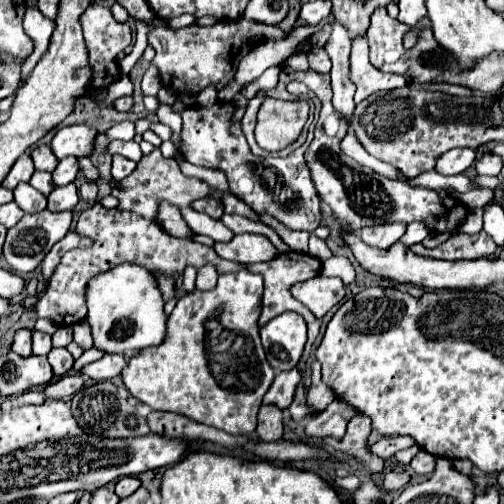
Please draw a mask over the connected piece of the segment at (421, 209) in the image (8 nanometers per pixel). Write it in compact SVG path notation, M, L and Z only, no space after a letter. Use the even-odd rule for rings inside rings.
M286 65L281 69L279 81L275 88L265 92L265 96L289 100L292 98L286 87L290 81L302 81L314 95L322 101L322 111L320 119L316 123L314 131L314 141L308 147L308 167L312 173L312 181L316 185L316 191L324 203L330 205L334 211L334 217L344 223L352 225L354 229L362 229L368 225L382 225L382 223L392 223L392 221L422 221L430 227L432 233L444 233L450 229L456 229L464 219L458 207L446 207L442 197L434 189L426 187L412 187L402 181L390 181L372 169L360 165L358 161L346 157L340 149L340 141L346 137L348 131L348 121L332 107L332 87L330 87L330 77L316 73L312 69L308 71L293 71Z

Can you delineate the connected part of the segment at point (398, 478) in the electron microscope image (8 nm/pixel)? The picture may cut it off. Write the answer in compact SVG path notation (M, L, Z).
M390 471L390 473L384 477L384 485L382 485L382 487L388 489L388 491L398 491L398 489L406 487L410 479L412 479L412 477L410 477L408 471L402 471L402 473L394 473L394 471Z

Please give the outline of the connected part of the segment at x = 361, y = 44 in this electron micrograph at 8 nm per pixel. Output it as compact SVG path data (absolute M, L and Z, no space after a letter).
M364 33L356 35L354 41L352 41L352 69L350 69L350 77L358 85L356 87L356 95L354 95L354 103L364 101L374 91L380 91L380 89L390 91L390 89L406 85L404 77L396 79L396 75L376 71L376 67L370 65L370 61L368 61L368 41L366 41Z

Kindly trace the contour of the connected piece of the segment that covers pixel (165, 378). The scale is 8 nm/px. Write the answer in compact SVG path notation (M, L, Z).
M248 269L220 275L212 291L186 293L168 319L164 343L130 357L122 371L126 389L152 411L178 413L230 435L252 435L262 397L276 377L258 335L260 311L262 275Z

